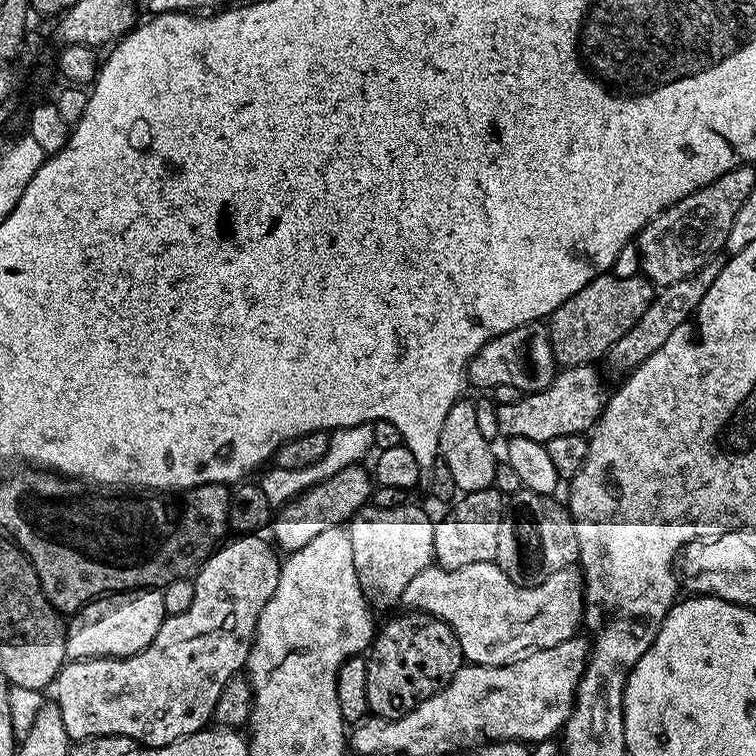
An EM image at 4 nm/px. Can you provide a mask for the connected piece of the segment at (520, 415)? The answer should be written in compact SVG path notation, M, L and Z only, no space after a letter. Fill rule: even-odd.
M579 364L573 368L561 367L555 378L541 392L524 394L520 401L496 405L500 436L530 438L547 445L550 438L562 434L584 434L599 420L606 403L606 391L597 369L590 364Z

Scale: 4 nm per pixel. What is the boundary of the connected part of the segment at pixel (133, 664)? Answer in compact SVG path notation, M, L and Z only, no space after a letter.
M236 534L233 540L225 539L195 573L194 602L190 610L186 610L186 614L165 616L150 646L133 656L97 656L94 660L65 663L56 676L54 703L62 710L69 741L95 736L128 736L137 745L161 748L209 727L216 714L218 698L222 698L222 690L226 690L226 682L245 671L258 618L278 586L281 557L277 549L260 536Z

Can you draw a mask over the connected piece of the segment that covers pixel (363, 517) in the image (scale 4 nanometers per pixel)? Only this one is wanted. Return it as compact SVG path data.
M365 507L362 514L347 525L350 543L354 549L354 570L358 570L358 582L364 597L373 609L388 608L399 601L417 574L422 574L433 563L433 521L420 508Z

